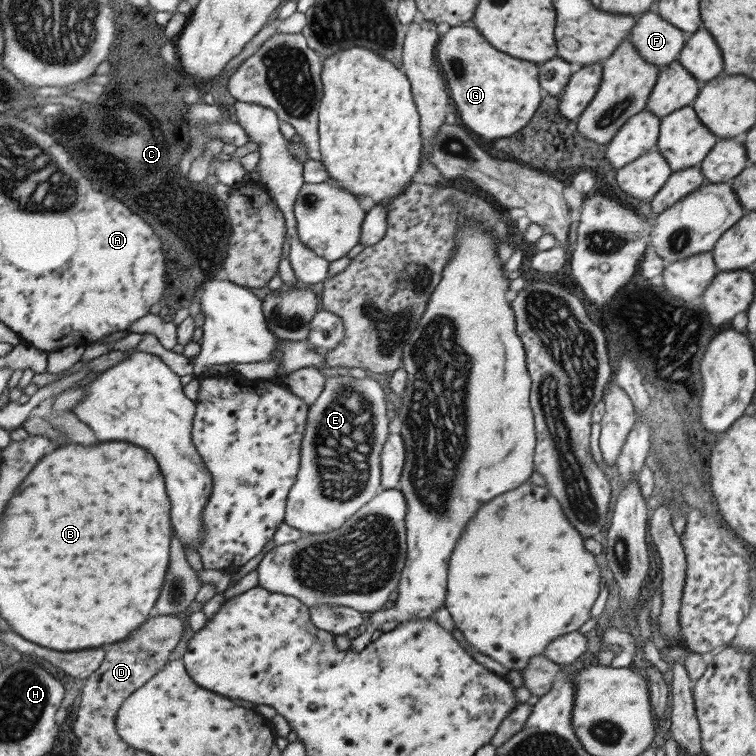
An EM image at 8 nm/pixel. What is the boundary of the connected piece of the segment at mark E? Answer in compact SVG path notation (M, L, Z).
M334 375L332 377L326 377L325 376L325 382L323 385L323 390L313 403L311 407L308 407L308 412L306 413L306 427L304 429L304 433L301 439L300 444L300 451L299 451L299 466L298 471L296 474L295 482L291 485L291 488L288 490L287 496L286 496L286 505L284 506L284 520L283 522L290 526L291 528L295 528L295 530L298 530L300 533L307 533L307 534L321 534L322 532L331 532L332 530L335 530L336 528L339 528L352 514L355 514L359 508L361 508L366 502L369 502L376 494L375 490L377 490L377 486L380 485L380 462L379 462L379 452L381 452L381 446L383 446L383 442L385 442L385 438L387 438L387 412L386 410L390 410L391 414L391 408L389 406L388 402L385 402L385 399L383 399L383 391L381 391L381 385L375 381L375 379L369 379L369 377L365 377L363 379L355 379L351 377L350 375L346 376L340 376L340 375Z

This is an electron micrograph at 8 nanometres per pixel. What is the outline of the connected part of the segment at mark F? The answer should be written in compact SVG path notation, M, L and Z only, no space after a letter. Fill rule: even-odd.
M649 10L635 17L627 37L641 59L659 69L677 59L686 39L684 32Z

